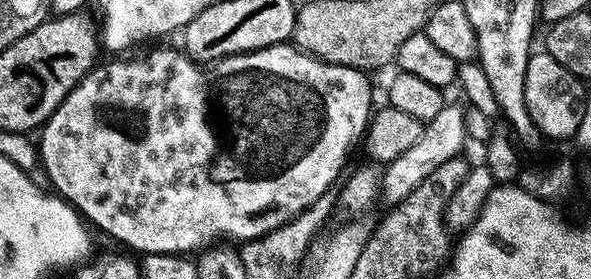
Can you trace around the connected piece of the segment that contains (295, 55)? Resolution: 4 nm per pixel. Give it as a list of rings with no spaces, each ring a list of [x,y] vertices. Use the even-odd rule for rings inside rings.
[[[285,41],[283,43],[276,43],[272,47],[263,47],[257,51],[241,51],[239,55],[225,55],[213,62],[211,65],[205,65],[196,62],[191,56],[187,55],[183,50],[179,48],[174,49],[172,47],[164,47],[161,51],[152,51],[149,55],[144,55],[141,59],[122,59],[126,57],[116,57],[113,63],[101,62],[96,65],[91,71],[88,71],[84,77],[82,77],[79,84],[76,87],[70,89],[69,95],[65,97],[60,105],[53,111],[53,115],[49,117],[48,122],[39,128],[38,135],[38,163],[44,171],[48,174],[48,179],[53,183],[55,194],[59,195],[62,199],[67,199],[81,216],[89,224],[97,223],[106,234],[112,239],[117,239],[120,243],[125,243],[127,250],[132,253],[137,253],[141,256],[150,254],[166,254],[166,255],[179,255],[183,256],[185,253],[199,253],[215,244],[219,235],[225,235],[225,240],[236,241],[232,239],[238,239],[237,241],[245,241],[254,238],[260,238],[264,234],[270,233],[274,229],[278,229],[279,226],[286,225],[296,215],[303,213],[303,211],[310,205],[314,204],[314,201],[318,200],[318,197],[322,196],[322,193],[326,193],[331,187],[337,186],[338,180],[341,178],[340,170],[344,167],[344,158],[352,151],[352,146],[356,142],[361,142],[362,136],[368,130],[368,124],[370,122],[370,116],[373,114],[374,106],[372,107],[372,87],[368,84],[368,79],[363,70],[359,67],[343,67],[342,65],[324,63],[320,59],[315,59],[310,54],[307,54],[297,49],[291,42]]]

